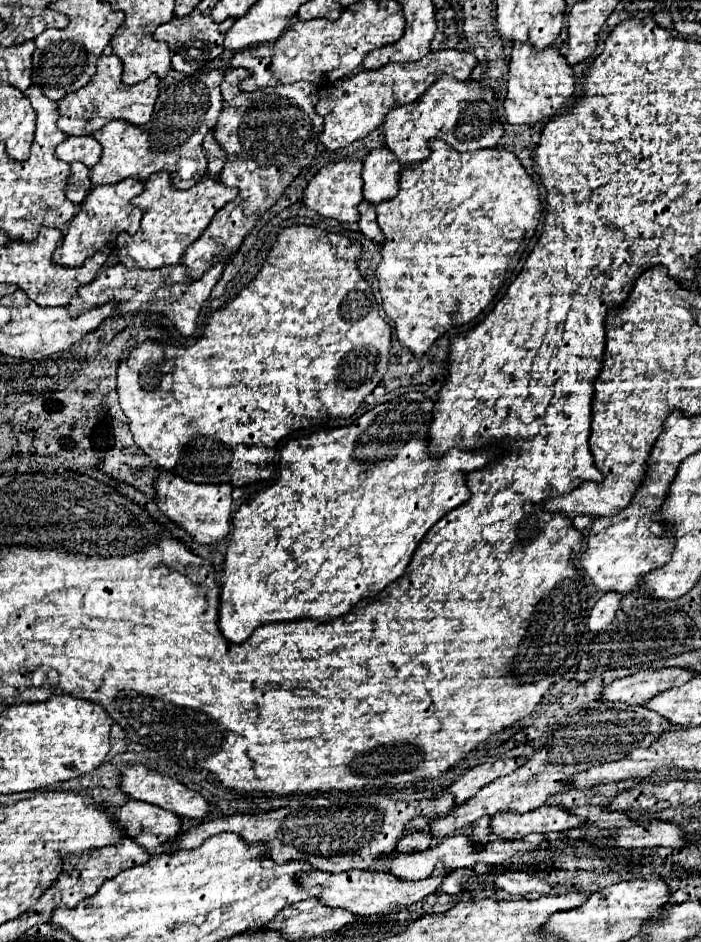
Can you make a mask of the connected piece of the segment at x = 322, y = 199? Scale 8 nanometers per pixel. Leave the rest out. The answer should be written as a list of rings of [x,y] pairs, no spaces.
[[[342,160],[324,166],[306,186],[304,190],[304,204],[328,218],[338,222],[358,222],[358,204],[364,200],[362,196],[362,162],[360,160]]]

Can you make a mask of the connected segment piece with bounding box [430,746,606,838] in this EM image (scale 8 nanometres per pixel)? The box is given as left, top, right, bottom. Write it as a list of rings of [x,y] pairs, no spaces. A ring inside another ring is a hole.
[[[544,746],[518,770],[498,778],[496,782],[484,786],[474,798],[470,798],[468,802],[456,806],[456,810],[446,816],[446,818],[438,818],[436,822],[430,824],[430,834],[440,838],[440,836],[448,836],[454,830],[482,818],[482,816],[494,816],[502,810],[510,810],[510,812],[528,812],[534,810],[542,804],[548,802],[548,798],[552,798],[554,794],[560,794],[564,790],[570,788],[570,778],[582,770],[588,770],[590,766],[602,766],[606,762],[588,762],[588,766],[576,766],[576,762],[556,762],[556,760],[544,760]]]

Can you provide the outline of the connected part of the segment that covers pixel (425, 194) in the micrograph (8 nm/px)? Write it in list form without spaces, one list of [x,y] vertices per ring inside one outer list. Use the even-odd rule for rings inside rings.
[[[432,140],[432,154],[418,168],[402,170],[402,174],[400,174],[400,190],[398,190],[396,198],[392,198],[392,200],[382,202],[380,206],[376,206],[378,208],[378,224],[380,224],[380,228],[384,232],[384,238],[386,238],[386,242],[382,246],[382,252],[380,252],[382,260],[378,264],[378,268],[376,268],[378,284],[380,284],[380,294],[384,298],[382,306],[384,306],[386,316],[392,318],[394,324],[396,324],[398,342],[404,348],[408,348],[412,354],[416,354],[416,356],[426,354],[428,348],[442,334],[446,334],[454,326],[462,326],[462,324],[474,320],[494,300],[495,294],[505,280],[507,264],[512,254],[520,248],[522,238],[526,238],[530,234],[530,230],[534,232],[543,218],[544,208],[540,201],[540,194],[538,194],[538,186],[536,186],[536,182],[532,186],[526,184],[526,182],[534,182],[534,180],[532,180],[532,176],[526,172],[526,168],[520,164],[520,160],[510,150],[504,150],[504,148],[486,148],[486,150],[474,152],[474,154],[472,152],[456,152],[446,142]]]

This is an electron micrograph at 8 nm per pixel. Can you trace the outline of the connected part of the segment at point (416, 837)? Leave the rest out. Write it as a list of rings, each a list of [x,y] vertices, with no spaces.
[[[414,832],[404,836],[398,844],[396,844],[396,852],[422,852],[428,850],[432,846],[432,836],[424,834],[424,832]]]

